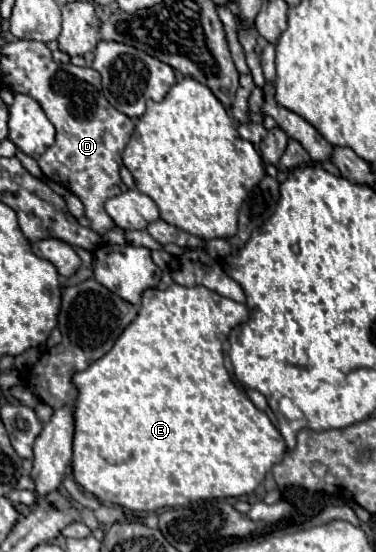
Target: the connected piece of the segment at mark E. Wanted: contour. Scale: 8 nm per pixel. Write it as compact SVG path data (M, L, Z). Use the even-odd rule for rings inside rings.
M170 285L168 289L146 289L142 293L142 307L136 315L136 319L122 331L122 335L116 339L114 347L94 361L88 369L82 373L76 373L72 377L72 383L78 389L78 397L74 403L74 457L72 457L72 475L74 481L88 493L96 495L96 498L104 506L119 506L134 513L152 513L164 508L176 508L192 501L204 501L204 499L222 499L222 497L240 497L252 493L264 479L264 475L282 461L286 443L280 435L280 431L270 423L268 415L264 411L258 411L254 403L232 383L230 373L224 365L224 349L222 343L228 337L230 329L238 325L238 321L246 321L246 305L236 303L232 299L226 299L202 285L198 287L182 287L182 285Z

